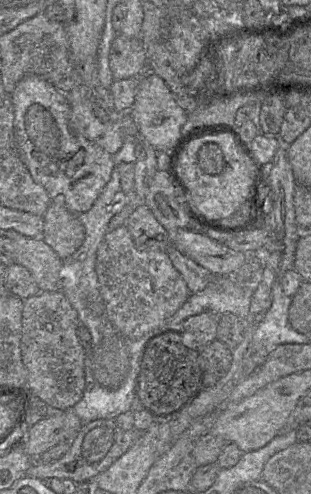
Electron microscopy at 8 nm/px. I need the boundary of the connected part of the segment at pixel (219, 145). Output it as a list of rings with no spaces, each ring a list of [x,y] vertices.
[[[206,132],[184,143],[175,153],[173,172],[189,194],[193,211],[208,218],[231,216],[247,198],[254,176],[254,166],[235,143],[230,133]]]

